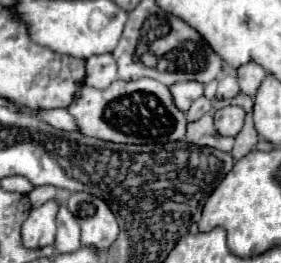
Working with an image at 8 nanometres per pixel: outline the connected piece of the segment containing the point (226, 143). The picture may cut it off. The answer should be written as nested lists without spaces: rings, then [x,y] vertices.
[[[204,114],[200,120],[188,124],[186,142],[196,144],[196,146],[210,146],[210,148],[216,148],[216,150],[222,150],[222,152],[230,152],[234,138],[220,136],[214,128],[212,114]]]

